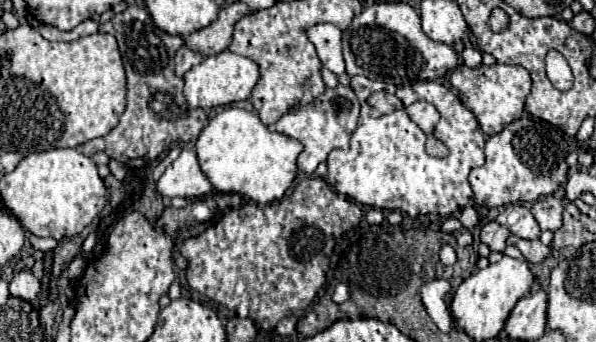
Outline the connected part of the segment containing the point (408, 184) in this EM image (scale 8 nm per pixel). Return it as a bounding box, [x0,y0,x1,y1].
[327,75,485,217]

